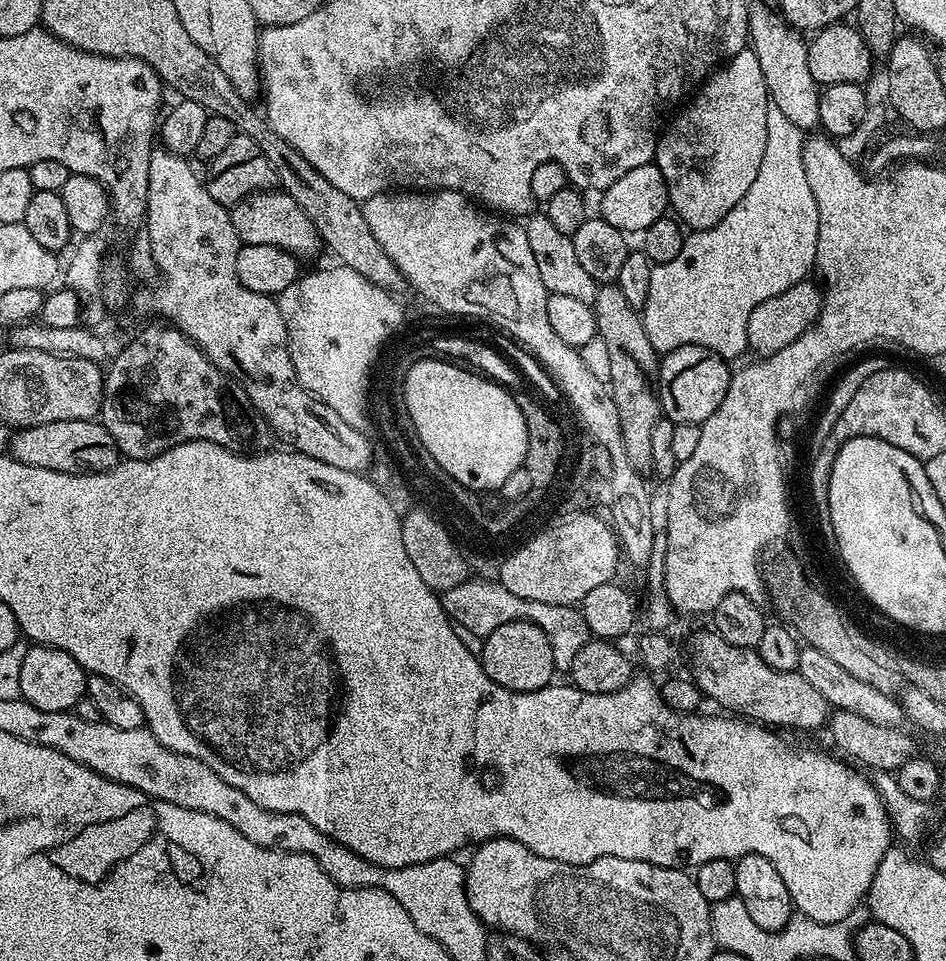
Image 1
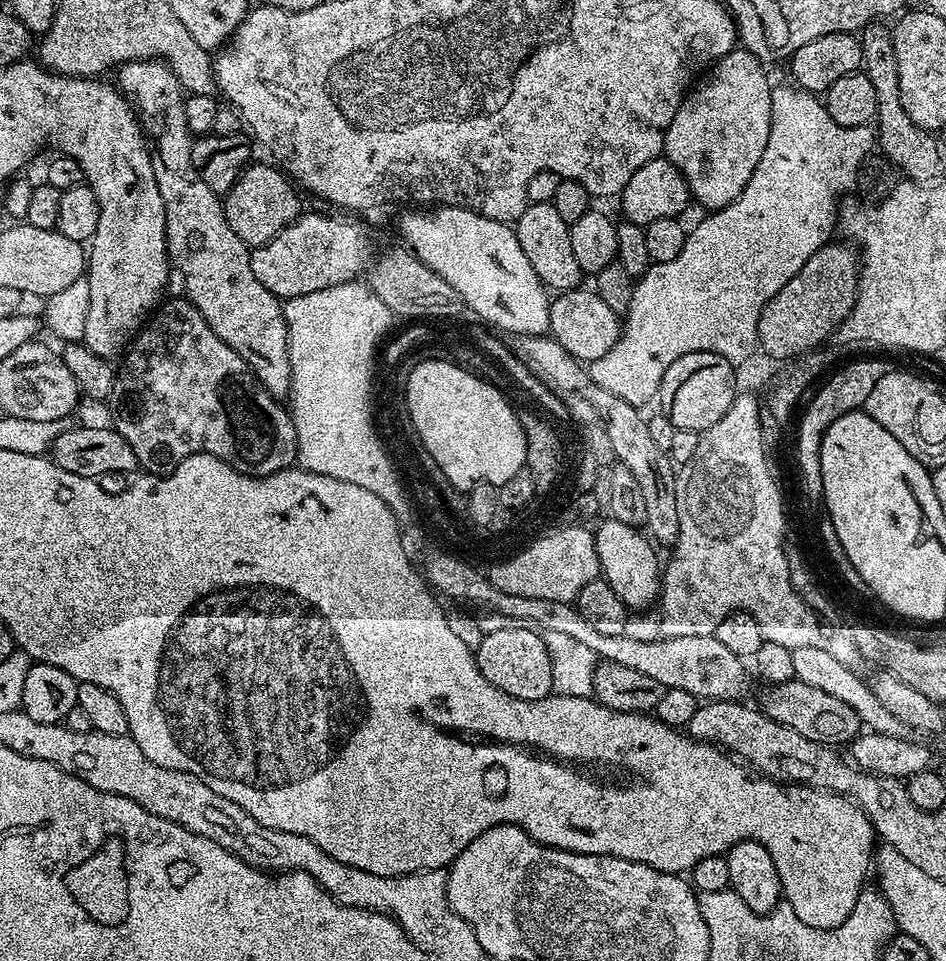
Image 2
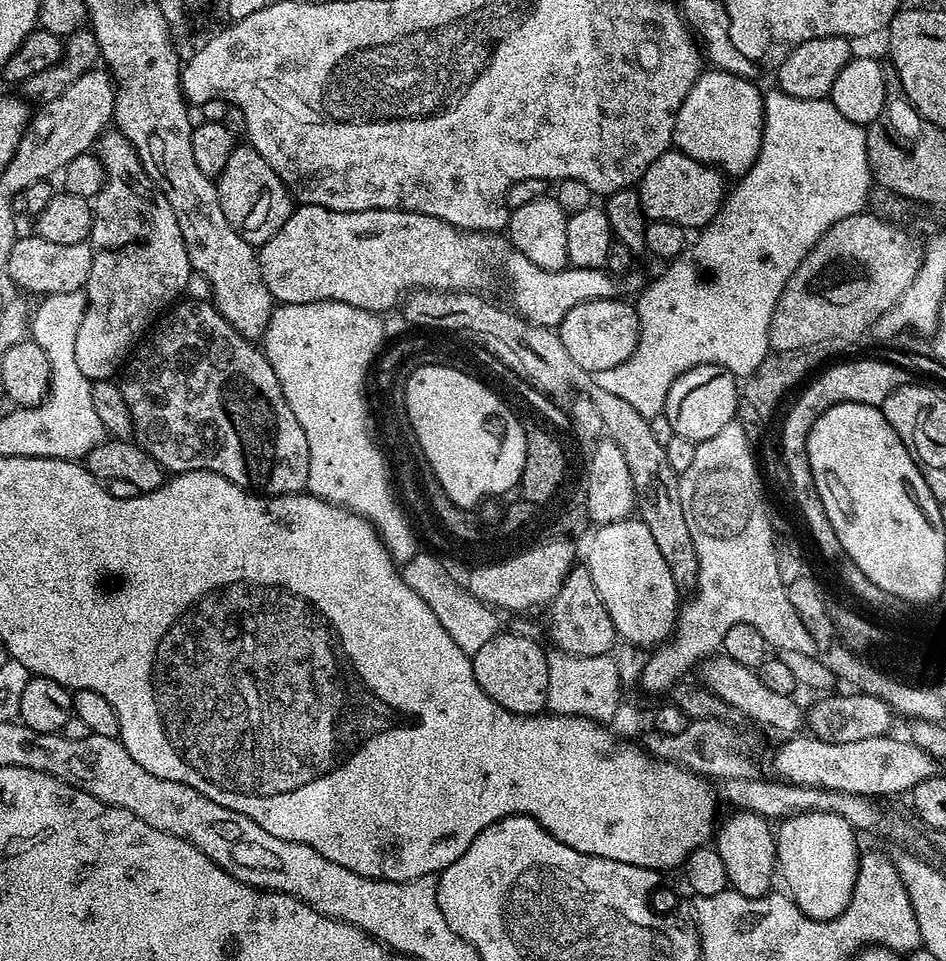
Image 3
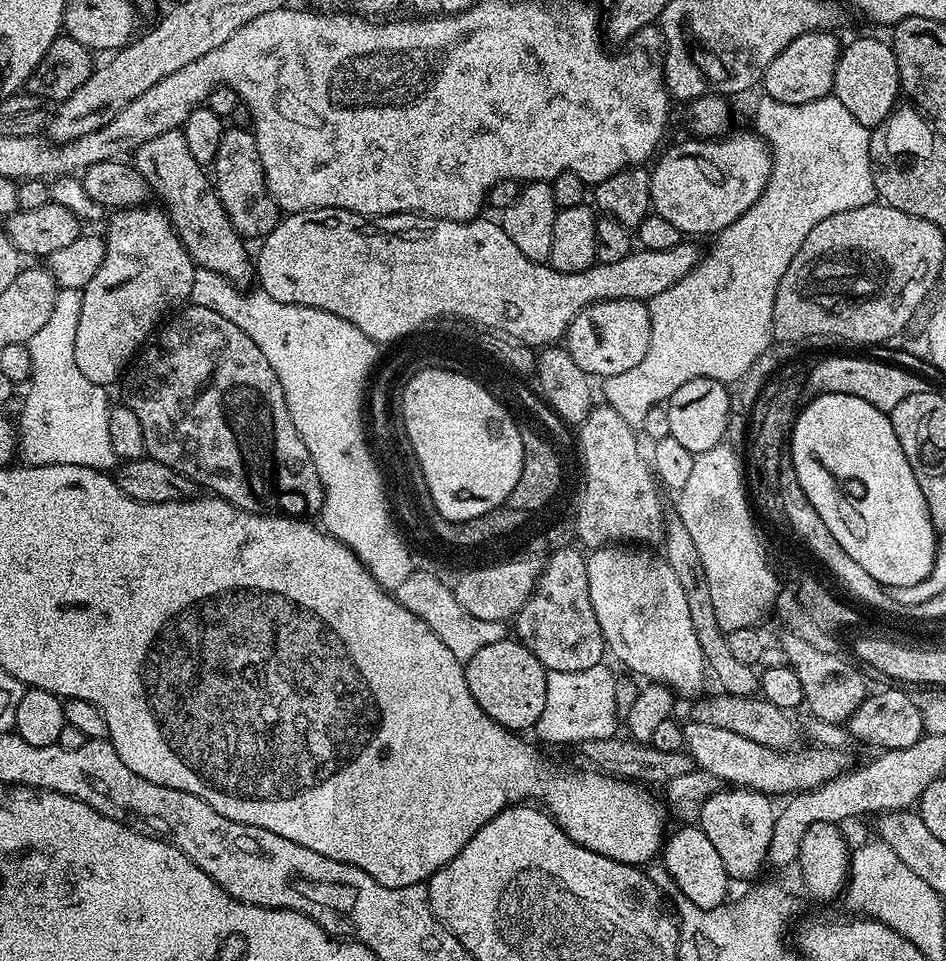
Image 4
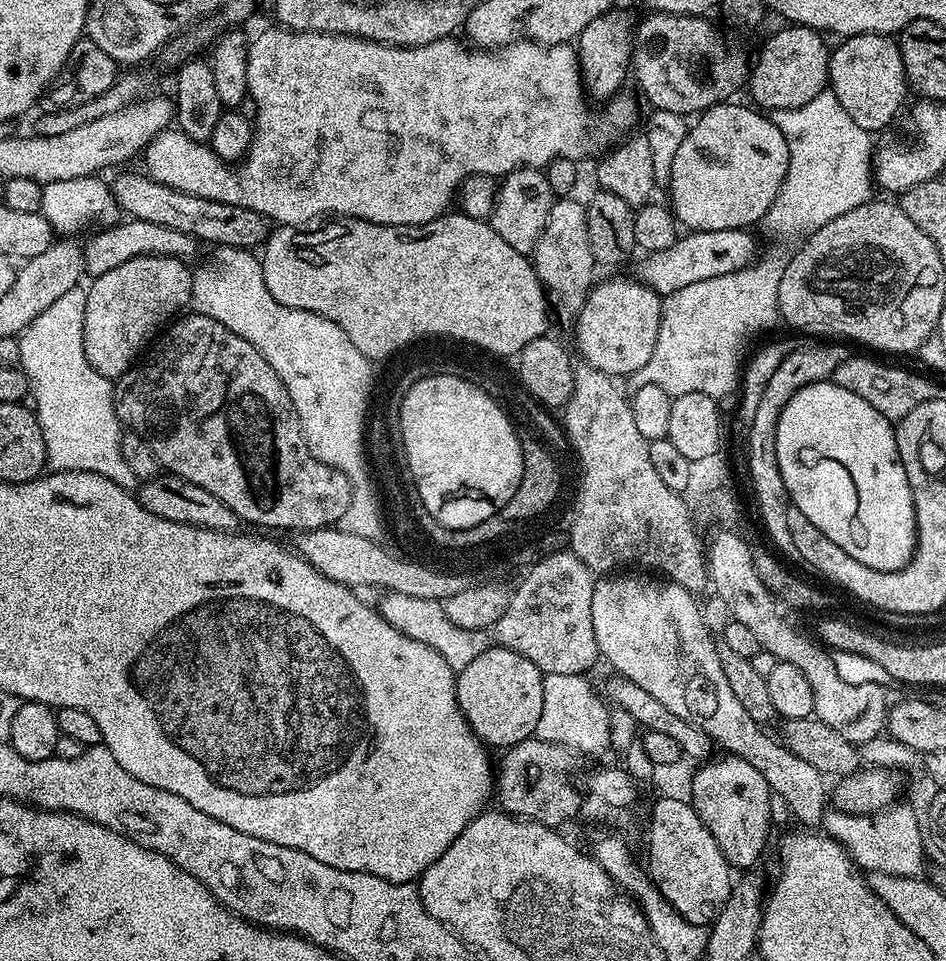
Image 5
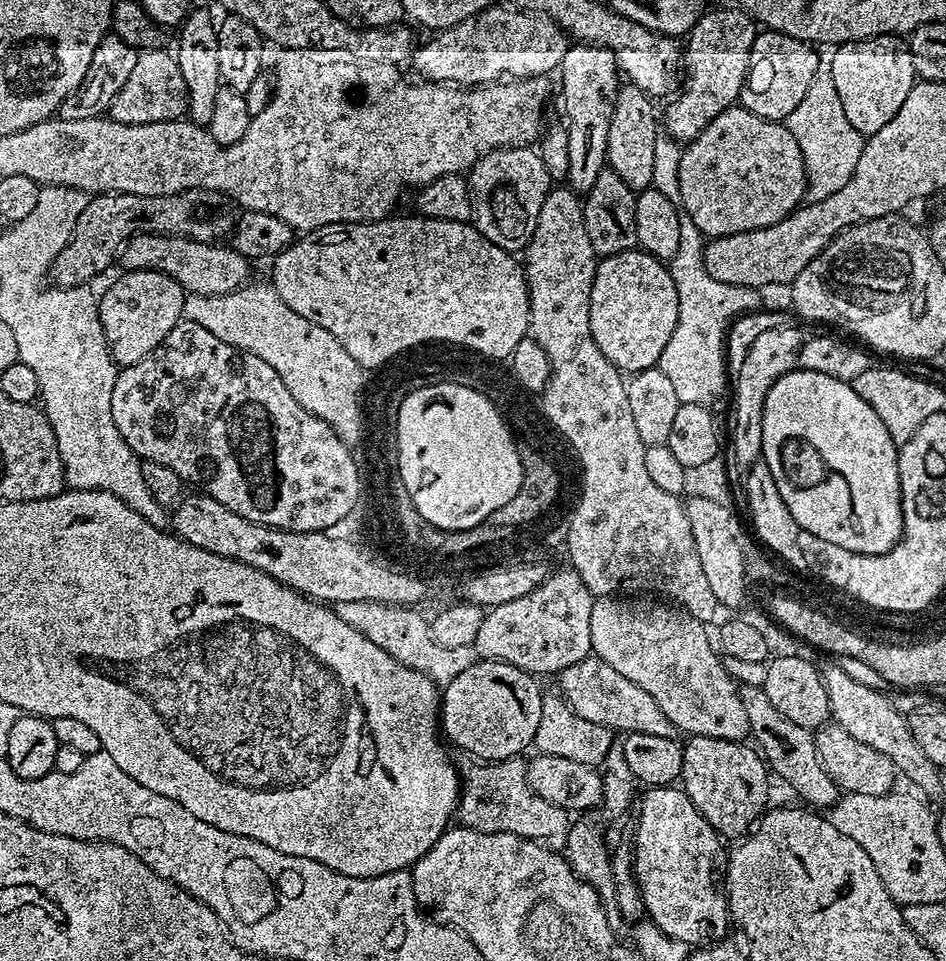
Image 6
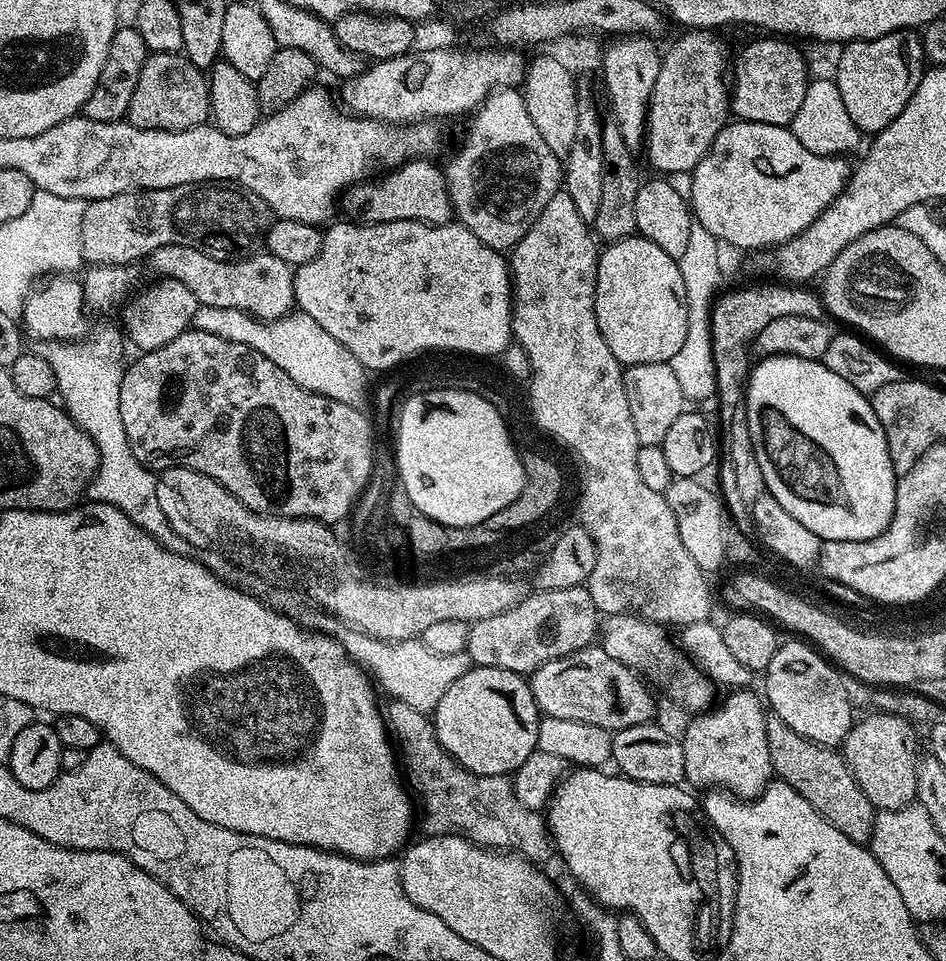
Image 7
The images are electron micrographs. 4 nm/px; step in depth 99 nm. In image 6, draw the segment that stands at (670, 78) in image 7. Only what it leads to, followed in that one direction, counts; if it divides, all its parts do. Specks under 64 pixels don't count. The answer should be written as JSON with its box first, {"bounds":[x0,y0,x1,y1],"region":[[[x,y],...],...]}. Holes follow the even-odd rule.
{"bounds":[662,6,758,142],"region":[[[725,6],[716,8],[713,12],[705,11],[695,26],[688,31],[686,43],[682,48],[682,68],[686,75],[682,80],[682,87],[667,101],[668,109],[663,109],[662,124],[668,127],[668,132],[676,140],[682,142],[692,141],[718,118],[728,108],[733,107],[740,99],[740,91],[748,77],[750,66],[750,50],[754,46],[754,38],[758,31],[758,25],[747,12],[740,8]]]}

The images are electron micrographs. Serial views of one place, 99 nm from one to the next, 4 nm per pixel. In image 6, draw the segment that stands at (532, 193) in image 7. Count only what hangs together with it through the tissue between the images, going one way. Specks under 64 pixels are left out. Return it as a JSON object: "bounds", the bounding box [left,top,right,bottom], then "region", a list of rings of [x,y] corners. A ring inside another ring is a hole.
{"bounds":[470,147,553,254],"region":[[[535,147],[499,148],[483,156],[470,169],[474,201],[474,226],[494,246],[513,254],[523,253],[538,226],[542,202],[546,202],[553,180]]]}

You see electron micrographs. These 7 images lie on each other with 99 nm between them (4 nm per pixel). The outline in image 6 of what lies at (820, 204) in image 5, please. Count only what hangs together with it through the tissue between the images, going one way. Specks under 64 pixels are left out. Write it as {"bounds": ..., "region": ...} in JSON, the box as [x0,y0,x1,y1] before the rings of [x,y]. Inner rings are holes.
{"bounds":[786,74,866,201],"region":[[[821,74],[810,82],[810,90],[806,90],[806,98],[790,114],[786,121],[790,134],[794,134],[794,142],[802,150],[804,169],[808,175],[807,195],[813,201],[823,200],[835,192],[842,190],[854,174],[858,166],[858,158],[862,158],[866,137],[846,119],[842,111],[842,101],[838,98],[838,89],[834,87],[831,74]]]}

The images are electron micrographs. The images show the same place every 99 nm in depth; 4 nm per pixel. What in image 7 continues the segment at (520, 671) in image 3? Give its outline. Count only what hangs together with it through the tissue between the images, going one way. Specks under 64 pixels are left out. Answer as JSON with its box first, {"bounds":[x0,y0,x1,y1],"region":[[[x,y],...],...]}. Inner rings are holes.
{"bounds":[434,666,542,776],"region":[[[473,666],[468,673],[463,674],[456,682],[450,683],[450,688],[446,690],[446,694],[443,694],[434,711],[434,723],[438,742],[463,768],[479,776],[508,776],[515,772],[518,766],[522,766],[522,762],[526,762],[526,758],[530,758],[530,754],[537,751],[538,726],[541,719],[542,713],[540,707],[534,702],[531,683],[521,673],[514,670],[506,670],[505,668],[495,668],[494,666],[486,666],[485,668]]]}

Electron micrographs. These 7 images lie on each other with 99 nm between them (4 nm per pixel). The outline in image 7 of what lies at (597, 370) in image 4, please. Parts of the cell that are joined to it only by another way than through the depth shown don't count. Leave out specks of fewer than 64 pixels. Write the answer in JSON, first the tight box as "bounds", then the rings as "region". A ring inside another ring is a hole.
{"bounds":[594,234,688,366],"region":[[[639,234],[630,238],[613,240],[608,248],[599,253],[596,261],[596,293],[594,294],[594,314],[598,318],[598,330],[610,346],[610,354],[618,358],[622,366],[662,362],[667,364],[678,354],[682,342],[686,342],[688,311],[686,310],[686,286],[682,286],[682,270],[678,261],[670,258],[666,250],[654,246]]]}

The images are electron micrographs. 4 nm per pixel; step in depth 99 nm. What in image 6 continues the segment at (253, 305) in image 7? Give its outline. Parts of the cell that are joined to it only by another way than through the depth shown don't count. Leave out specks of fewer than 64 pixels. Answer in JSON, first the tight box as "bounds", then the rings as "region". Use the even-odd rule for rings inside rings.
{"bounds":[118,232,250,296],"region":[[[138,232],[126,241],[118,253],[118,264],[129,272],[164,272],[174,282],[184,287],[185,293],[197,292],[207,296],[221,296],[242,288],[249,283],[250,260],[236,252],[232,246],[217,242],[207,244],[193,240],[191,236],[171,236],[157,232]]]}

